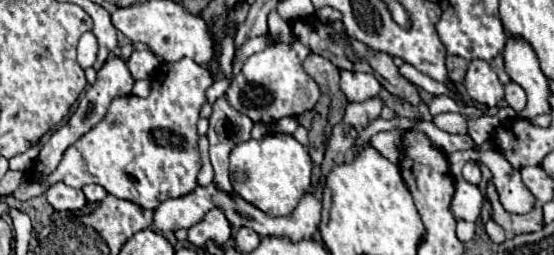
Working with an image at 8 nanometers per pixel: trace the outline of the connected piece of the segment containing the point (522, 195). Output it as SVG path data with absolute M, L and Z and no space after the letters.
M489 147L489 149L479 152L474 150L472 160L485 163L491 169L499 199L507 211L511 211L511 213L529 213L531 211L535 199L525 189L519 171L513 171L513 167L509 167L509 161L503 155L497 155L497 151L493 151L493 147Z

